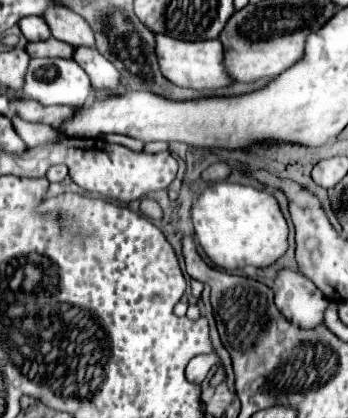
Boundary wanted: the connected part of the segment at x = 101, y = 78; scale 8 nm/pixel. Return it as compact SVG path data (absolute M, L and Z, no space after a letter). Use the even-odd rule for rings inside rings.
M76 47L72 59L88 73L92 85L96 89L118 89L120 85L120 73L118 69L114 69L114 65L102 57L96 49L90 47Z

